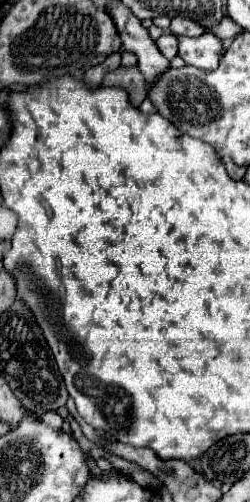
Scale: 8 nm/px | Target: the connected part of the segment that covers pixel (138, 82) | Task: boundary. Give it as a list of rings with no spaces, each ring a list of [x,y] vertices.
[[[119,67],[113,73],[107,73],[101,85],[125,89],[129,93],[129,101],[135,103],[135,107],[145,99],[145,79],[137,67],[131,67],[131,69]]]

